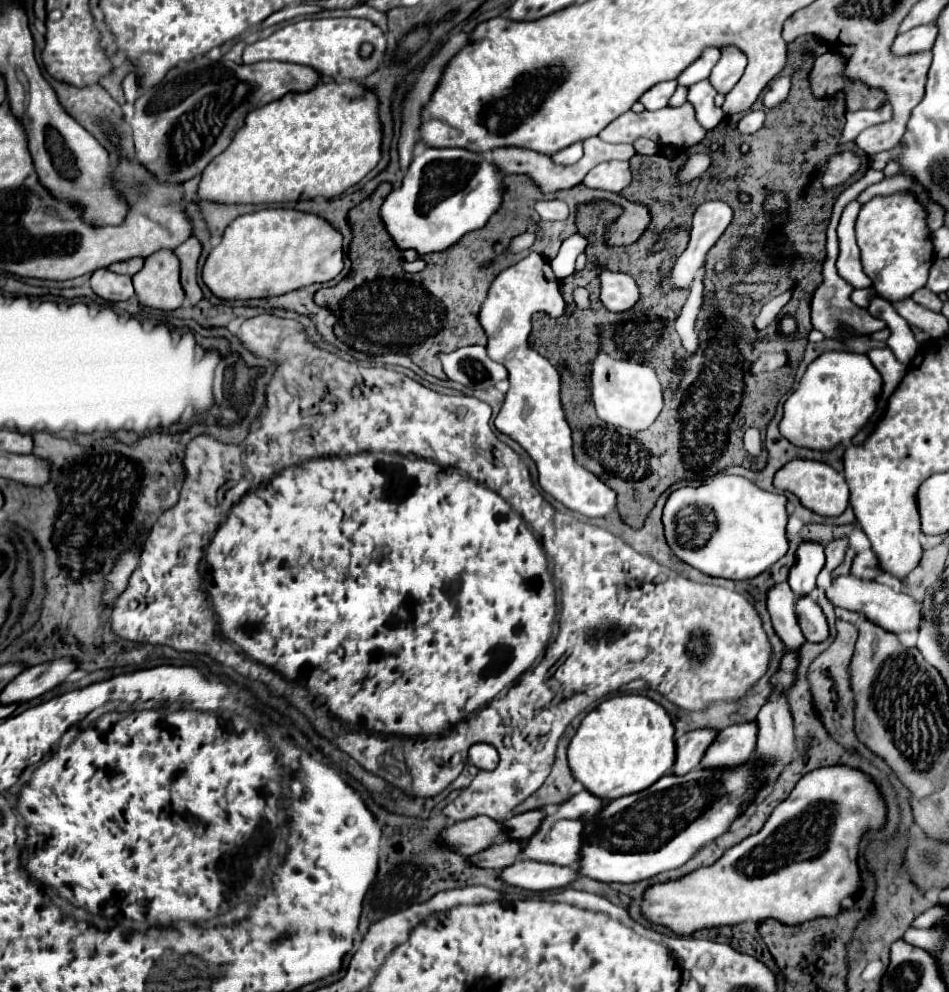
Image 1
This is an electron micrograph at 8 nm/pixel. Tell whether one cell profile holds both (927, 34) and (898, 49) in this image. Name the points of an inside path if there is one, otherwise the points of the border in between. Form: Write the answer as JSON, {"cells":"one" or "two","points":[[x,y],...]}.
{"cells":"one","points":[[912,43]]}

